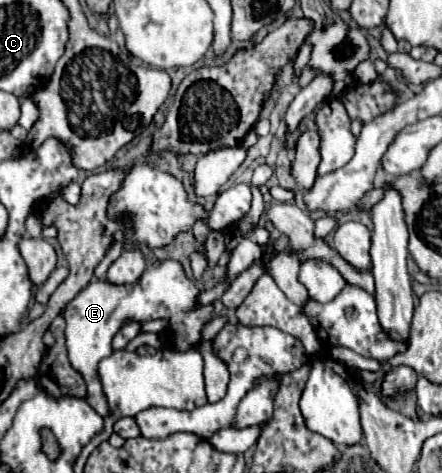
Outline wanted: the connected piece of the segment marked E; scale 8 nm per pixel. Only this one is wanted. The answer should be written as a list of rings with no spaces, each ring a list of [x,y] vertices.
[[[163,261],[151,265],[141,281],[135,281],[133,285],[109,285],[107,281],[91,281],[69,305],[65,307],[65,321],[67,321],[67,353],[69,363],[73,369],[77,369],[85,383],[87,383],[87,403],[101,415],[109,417],[111,409],[107,403],[107,397],[101,387],[101,379],[97,375],[97,365],[103,357],[111,355],[111,341],[115,333],[121,329],[121,325],[129,319],[135,321],[149,321],[149,319],[167,319],[167,337],[169,347],[173,349],[191,349],[199,345],[201,341],[201,329],[211,319],[213,307],[195,307],[199,289],[193,285],[191,279],[185,277],[183,267],[177,261]]]

